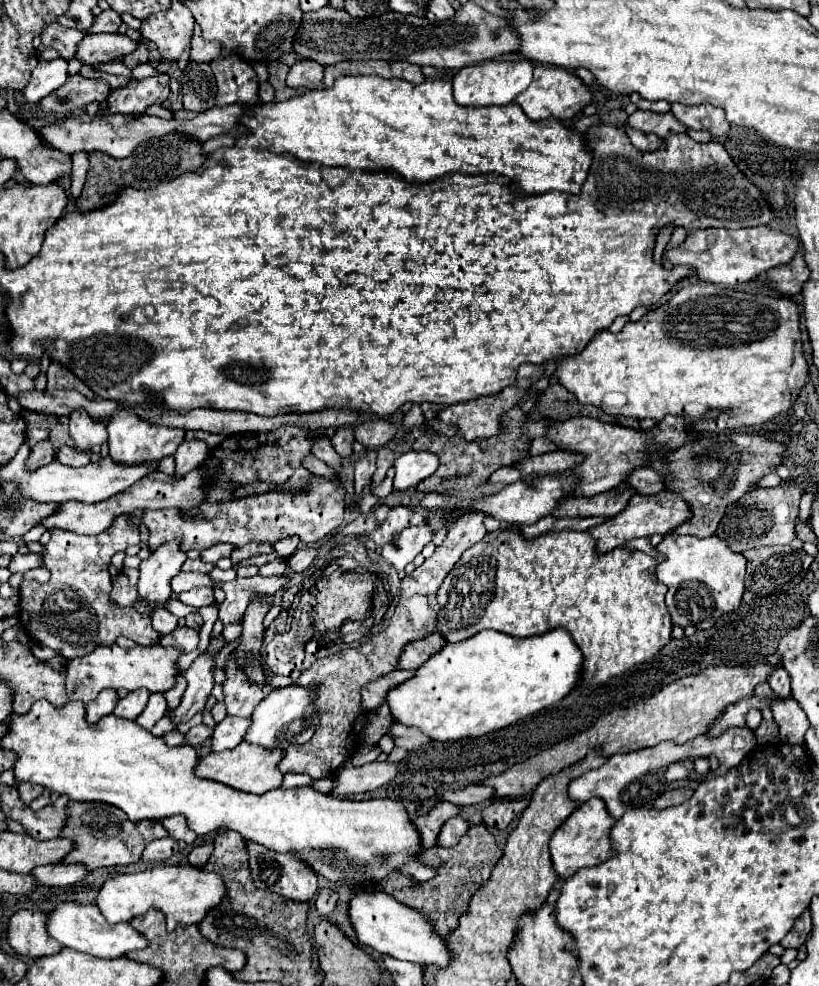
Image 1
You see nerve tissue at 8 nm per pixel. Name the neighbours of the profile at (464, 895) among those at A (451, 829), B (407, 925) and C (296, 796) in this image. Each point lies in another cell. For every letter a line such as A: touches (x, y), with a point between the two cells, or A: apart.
A: touches (456, 843)
B: touches (411, 909)
C: touches (409, 874)

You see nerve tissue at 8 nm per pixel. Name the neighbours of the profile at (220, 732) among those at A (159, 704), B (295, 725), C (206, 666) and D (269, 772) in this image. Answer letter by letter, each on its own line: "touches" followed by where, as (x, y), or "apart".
A: apart
B: touches (247, 728)
C: apart
D: touches (229, 748)

